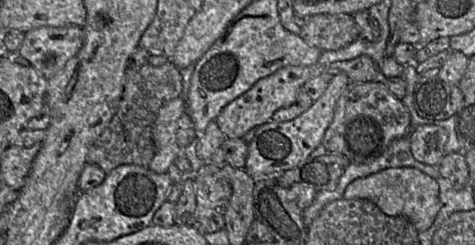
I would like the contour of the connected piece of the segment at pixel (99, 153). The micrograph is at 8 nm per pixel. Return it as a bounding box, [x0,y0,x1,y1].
[86,59,182,174]

